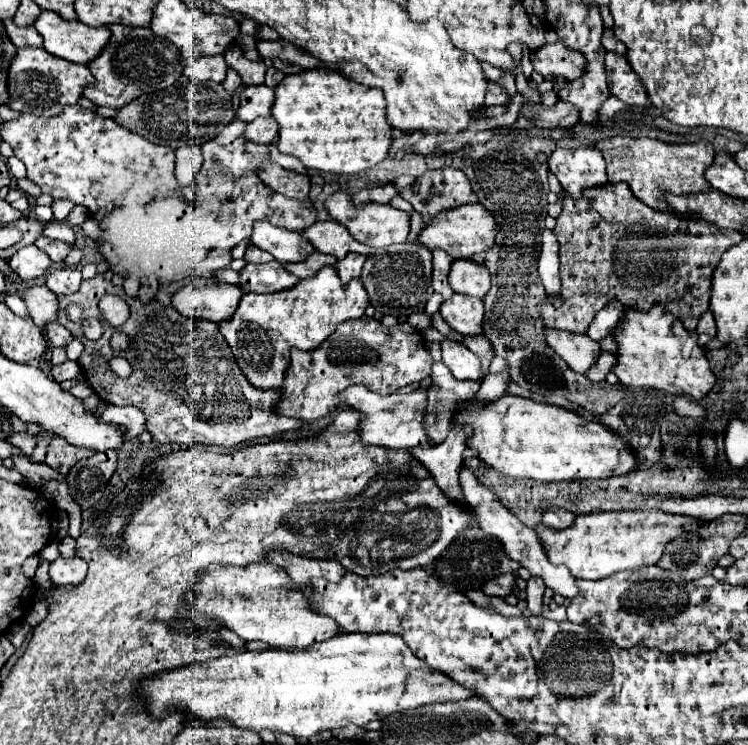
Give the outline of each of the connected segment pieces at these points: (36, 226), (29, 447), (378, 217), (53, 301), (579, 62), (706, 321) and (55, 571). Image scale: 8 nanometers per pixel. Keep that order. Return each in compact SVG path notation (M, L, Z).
M31 219L31 221L15 221L15 223L11 223L11 227L17 227L23 233L23 239L21 239L23 245L33 245L35 239L43 235L45 223L37 221L37 219Z
M28 431L11 435L7 441L20 448L26 455L31 455L38 441L37 436L29 435Z
M335 193L327 199L325 207L329 209L331 217L337 223L343 223L349 233L359 241L369 247L387 247L393 243L405 243L409 235L409 219L411 215L399 209L393 209L391 205L379 205L379 203L369 203L365 207L355 207L351 197L347 193Z
M33 285L29 289L25 289L21 293L27 309L29 309L29 315L33 319L33 323L45 331L49 323L57 323L57 311L59 311L59 305L57 305L57 295L53 295L45 285Z
M557 41L541 47L541 51L535 51L531 55L531 63L535 71L545 77L563 77L567 81L575 81L585 73L587 59L579 51L573 51Z
M705 311L705 315L701 315L695 333L699 337L699 345L701 347L705 347L707 341L711 341L715 337L715 321L713 321L713 313L711 311Z
M55 559L49 563L49 577L55 585L79 585L87 575L87 563L83 559Z

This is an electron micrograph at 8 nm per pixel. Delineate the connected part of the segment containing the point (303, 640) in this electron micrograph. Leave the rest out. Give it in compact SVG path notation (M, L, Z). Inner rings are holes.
M269 561L251 563L249 567L221 567L213 565L205 571L199 587L187 593L187 601L201 609L209 619L219 619L239 637L251 641L259 639L273 649L307 649L313 643L339 635L339 625L327 615L317 615L305 595L285 573L283 567Z

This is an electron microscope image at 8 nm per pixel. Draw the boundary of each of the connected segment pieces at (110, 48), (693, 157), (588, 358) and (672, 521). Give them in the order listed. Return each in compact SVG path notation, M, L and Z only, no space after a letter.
M125 25L111 27L111 39L107 47L97 59L89 63L89 69L95 77L95 83L85 87L83 95L95 105L107 105L117 109L135 101L143 93L173 85L183 71L183 67L177 63L177 49L171 43L165 43L165 39L155 35L151 29Z
M611 137L603 147L603 157L607 161L607 175L611 183L625 181L633 195L649 205L655 211L669 211L665 201L667 193L691 195L707 193L711 187L705 181L703 173L715 159L715 149L711 143L693 143L693 145L669 145L657 139L633 139L633 137Z
M547 329L545 341L575 373L581 373L581 375L587 375L589 367L597 361L601 353L599 343L587 337L585 333Z
M659 509L647 511L591 511L577 515L573 525L563 531L555 531L545 525L537 525L535 533L547 559L553 565L567 565L575 579L605 579L625 569L639 569L643 565L655 565L669 541L683 531L693 531L695 519L687 515L663 513Z

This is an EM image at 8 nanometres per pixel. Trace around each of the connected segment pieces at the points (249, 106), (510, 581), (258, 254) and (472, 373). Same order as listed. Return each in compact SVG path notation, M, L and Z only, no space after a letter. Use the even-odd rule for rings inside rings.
M249 85L241 93L241 103L237 117L243 123L251 123L257 117L267 117L271 115L271 105L275 99L275 91L269 89L267 85Z
M507 573L507 575L501 575L501 577L495 577L495 579L489 579L483 583L483 593L489 595L489 597L509 597L515 593L517 585L515 585L515 575L513 573Z
M251 245L243 257L247 263L269 263L273 259L273 255L269 255L267 251L261 251L259 247Z
M443 339L443 363L451 369L455 379L465 381L479 381L481 379L481 365L475 353L471 353L465 345L459 345L455 341Z

